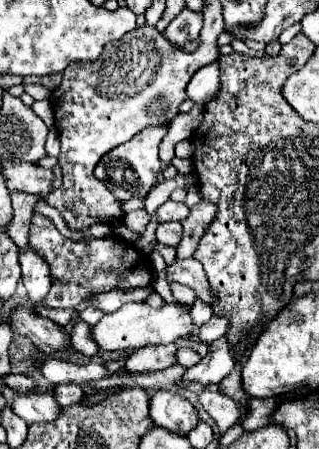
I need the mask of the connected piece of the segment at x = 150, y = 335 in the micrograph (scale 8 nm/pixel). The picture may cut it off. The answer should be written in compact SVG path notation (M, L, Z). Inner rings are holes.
M130 303L126 307L120 307L114 313L104 315L92 327L92 335L94 335L94 341L100 345L100 349L104 351L136 351L146 345L174 343L176 339L190 335L192 329L194 329L192 305L164 303L160 309L154 309L148 303Z

